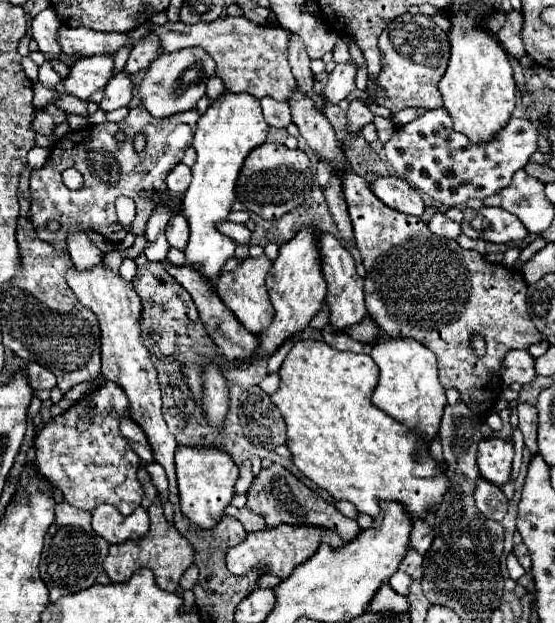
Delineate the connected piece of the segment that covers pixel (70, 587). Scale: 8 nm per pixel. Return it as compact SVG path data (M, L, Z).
M69 502L55 504L55 526L71 530L49 530L45 536L45 546L41 554L41 580L49 588L49 600L55 602L63 594L75 594L95 584L95 578L103 572L103 560L109 552L107 540L97 536L91 528L91 514L73 508Z

